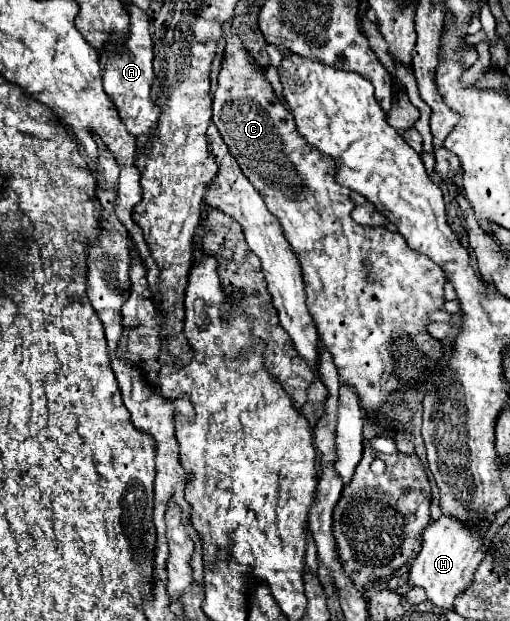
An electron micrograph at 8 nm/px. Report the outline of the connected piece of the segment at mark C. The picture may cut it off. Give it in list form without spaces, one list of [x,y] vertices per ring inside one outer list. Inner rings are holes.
[[[232,27],[224,29],[224,37],[226,53],[220,65],[218,89],[214,93],[212,121],[240,163],[242,173],[264,197],[270,213],[282,223],[284,235],[302,263],[304,281],[308,285],[308,311],[316,321],[322,345],[330,351],[334,365],[338,367],[340,383],[350,385],[358,393],[366,423],[376,435],[396,437],[398,431],[394,429],[394,421],[384,419],[380,413],[382,405],[386,405],[388,397],[396,391],[418,389],[426,383],[434,375],[438,361],[444,357],[444,343],[428,333],[428,325],[432,323],[430,313],[442,311],[446,303],[444,269],[424,253],[410,249],[402,235],[392,233],[386,227],[364,227],[354,223],[350,213],[356,205],[350,199],[350,189],[336,181],[336,161],[308,145],[296,133],[292,115],[276,97],[264,73],[256,69],[254,57]]]

